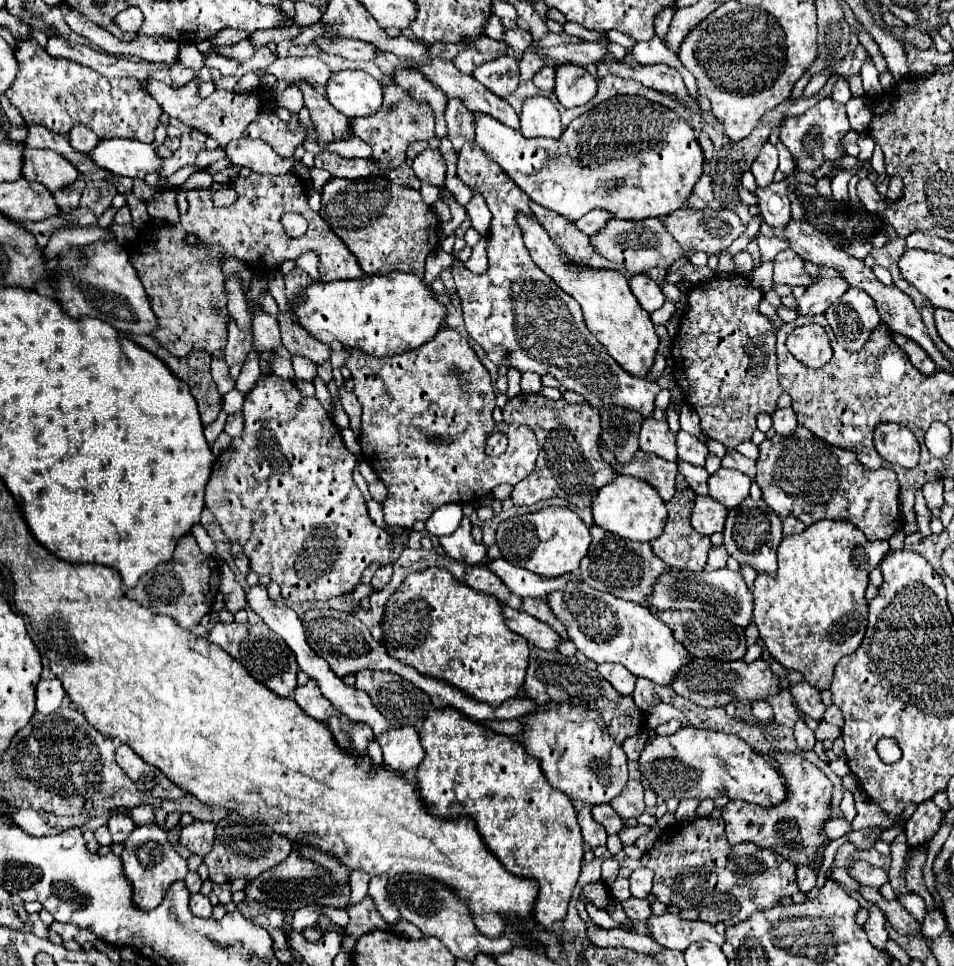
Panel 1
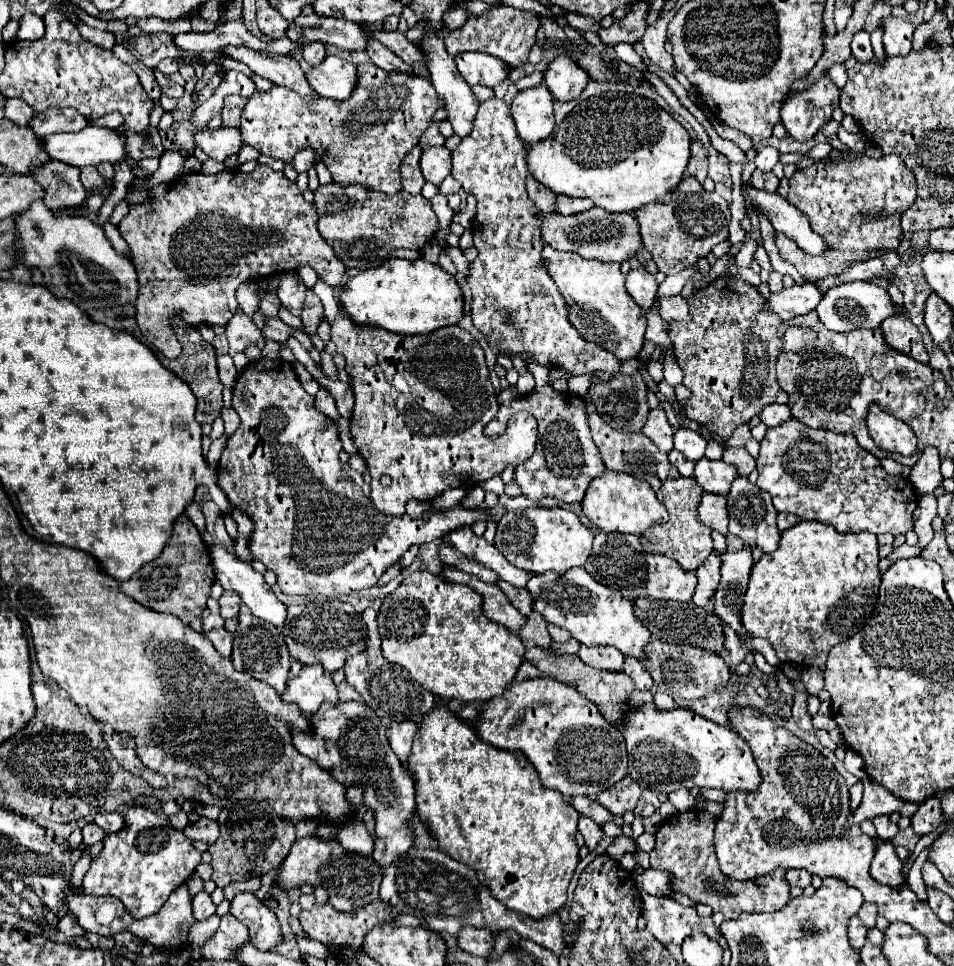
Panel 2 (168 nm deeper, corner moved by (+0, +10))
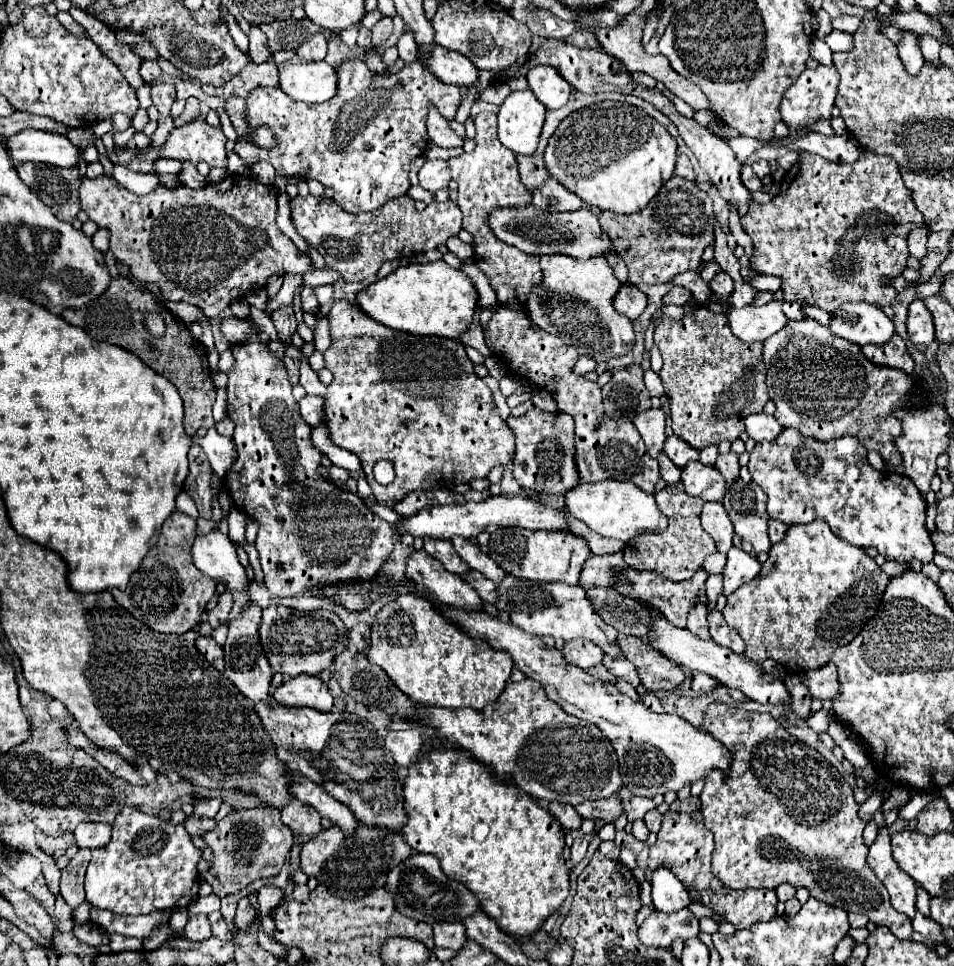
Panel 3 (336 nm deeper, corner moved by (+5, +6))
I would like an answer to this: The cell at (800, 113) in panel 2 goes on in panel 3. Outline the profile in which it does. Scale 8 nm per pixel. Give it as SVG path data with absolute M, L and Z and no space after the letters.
M818 66L814 70L804 70L800 74L800 78L792 84L792 88L788 88L782 96L782 104L780 104L782 122L798 136L804 136L806 124L812 124L814 120L830 118L830 110L834 106L834 98L836 98L836 90L838 90L838 80L840 80L840 76L838 76L836 68Z

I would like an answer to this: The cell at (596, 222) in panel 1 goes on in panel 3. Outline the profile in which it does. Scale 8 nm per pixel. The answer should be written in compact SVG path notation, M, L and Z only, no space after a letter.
M548 178L538 190L532 192L532 204L546 212L566 212L566 210L580 210L582 200L568 192L562 184L554 178Z

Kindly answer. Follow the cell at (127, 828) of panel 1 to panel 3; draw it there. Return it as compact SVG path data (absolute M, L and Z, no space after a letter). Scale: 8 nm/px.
M82 822L74 830L74 838L78 848L102 848L110 842L110 824L102 822Z

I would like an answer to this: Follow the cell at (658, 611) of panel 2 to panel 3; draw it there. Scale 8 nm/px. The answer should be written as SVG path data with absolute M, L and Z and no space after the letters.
M594 588L586 594L606 624L612 624L622 634L646 638L646 624L650 620L646 620L646 612L642 612L638 600L624 598L612 588Z

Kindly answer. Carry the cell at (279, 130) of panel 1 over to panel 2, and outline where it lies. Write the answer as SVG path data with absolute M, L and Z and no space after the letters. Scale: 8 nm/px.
M367 62L367 64L359 64L359 66L357 66L357 86L355 86L353 94L351 94L347 100L303 98L303 96L297 96L293 90L289 90L289 88L281 88L281 86L273 86L273 88L267 90L267 92L259 92L259 90L257 90L257 92L247 100L247 104L245 104L245 108L243 108L239 130L241 130L241 138L243 138L243 142L247 142L249 146L257 148L257 150L259 150L261 154L265 154L265 156L271 156L271 158L277 158L277 160L283 160L283 162L291 162L293 156L295 156L299 150L303 150L303 148L311 148L311 150L315 150L315 160L317 160L317 162L323 162L323 164L329 168L329 172L333 174L333 180L335 180L337 184L341 184L341 186L359 184L359 186L363 186L363 188L367 188L367 190L385 192L385 194L393 196L393 194L397 194L397 192L401 190L401 170L399 170L399 166L401 166L403 158L407 156L407 152L409 152L413 146L417 146L421 134L425 132L425 128L427 128L429 122L433 120L433 114L435 114L439 108L443 108L443 98L435 92L431 80L421 78L421 76L417 76L417 74L385 72L385 70L381 70L379 66Z

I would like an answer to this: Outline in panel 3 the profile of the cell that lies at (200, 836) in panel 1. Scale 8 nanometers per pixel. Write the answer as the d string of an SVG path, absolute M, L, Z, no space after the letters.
M190 816L188 820L186 820L186 830L188 830L188 834L190 836L202 836L204 832L208 832L208 830L212 830L216 826L216 822L214 820L202 820L202 818L194 818L194 816Z

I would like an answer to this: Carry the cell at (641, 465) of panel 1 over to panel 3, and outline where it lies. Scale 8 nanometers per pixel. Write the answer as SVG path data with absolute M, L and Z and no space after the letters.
M500 308L492 314L490 322L484 326L484 338L488 348L506 358L510 372L532 378L538 386L544 386L558 402L558 410L566 412L576 422L576 464L582 482L600 482L606 478L630 480L640 486L646 494L654 494L654 486L660 480L658 462L646 452L646 446L628 418L610 420L604 414L602 398L598 394L600 386L596 382L586 382L572 374L572 366L578 360L578 350L564 344L558 336L544 330L532 330L530 318L524 314Z

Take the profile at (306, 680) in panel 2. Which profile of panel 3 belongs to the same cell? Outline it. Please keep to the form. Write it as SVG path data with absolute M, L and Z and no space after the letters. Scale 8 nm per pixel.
M294 676L288 678L282 686L274 690L274 700L282 706L308 706L320 712L328 712L332 708L332 694L328 692L326 684L318 676Z

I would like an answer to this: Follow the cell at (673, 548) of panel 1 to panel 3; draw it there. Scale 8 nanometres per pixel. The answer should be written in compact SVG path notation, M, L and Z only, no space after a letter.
M682 482L666 486L662 492L654 494L656 504L662 514L668 516L668 528L662 534L644 534L636 536L624 546L624 558L626 562L636 570L656 570L658 574L680 582L692 578L696 570L702 568L702 562L708 554L716 552L714 540L704 532L700 524L700 510L704 500L688 496L682 488Z

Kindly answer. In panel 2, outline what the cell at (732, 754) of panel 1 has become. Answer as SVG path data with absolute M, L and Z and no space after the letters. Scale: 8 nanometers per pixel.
M627 698L623 706L623 728L621 734L627 744L629 754L629 776L641 786L649 788L653 792L673 792L679 788L719 788L723 792L733 790L745 790L751 792L759 786L759 770L755 768L755 760L751 754L751 748L745 740L741 740L739 734L735 734L731 728L719 726L711 720L705 720L703 716L685 710L685 708L671 708L671 710L659 710L655 704L639 704L633 706Z

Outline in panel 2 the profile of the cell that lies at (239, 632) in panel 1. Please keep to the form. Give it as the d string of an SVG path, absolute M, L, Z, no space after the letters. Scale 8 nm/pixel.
M219 628L219 630L211 630L211 632L207 632L207 638L213 642L215 650L217 650L221 656L225 656L225 658L231 656L233 634L229 634L225 628Z

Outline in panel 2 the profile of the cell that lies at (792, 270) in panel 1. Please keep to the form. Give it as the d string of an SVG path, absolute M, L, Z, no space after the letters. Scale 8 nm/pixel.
M897 154L879 160L861 156L841 162L815 162L809 168L799 168L789 180L787 202L801 212L829 214L829 248L819 256L811 256L786 236L775 236L775 244L783 260L793 264L799 274L823 278L827 274L841 276L851 264L879 258L883 252L895 252L901 238L901 216L917 198L915 176L907 170Z

